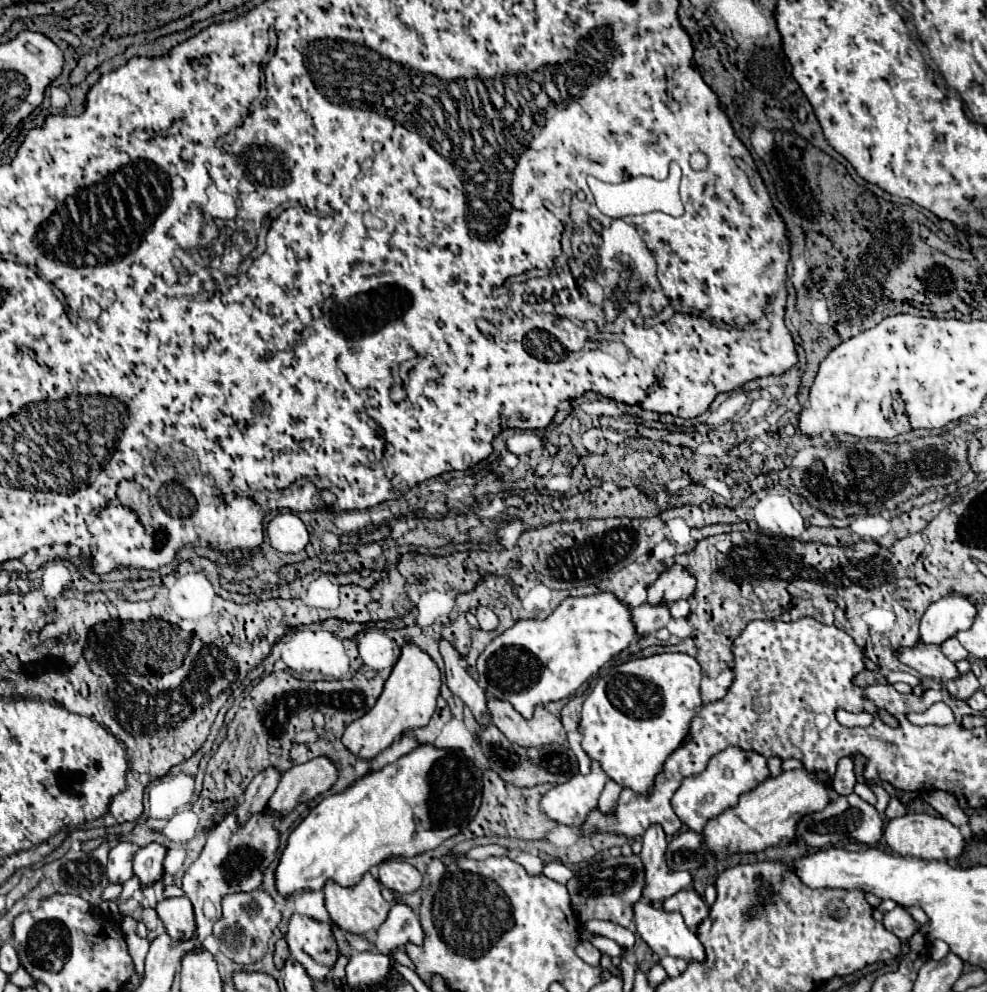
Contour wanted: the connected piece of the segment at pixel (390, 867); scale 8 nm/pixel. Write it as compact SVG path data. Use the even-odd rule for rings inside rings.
M392 857L382 861L382 865L378 865L378 881L400 895L406 895L422 885L422 875L408 861Z

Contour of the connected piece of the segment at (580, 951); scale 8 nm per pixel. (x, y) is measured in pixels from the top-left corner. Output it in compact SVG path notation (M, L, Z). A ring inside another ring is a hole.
M580 941L578 947L576 947L576 955L578 955L584 963L594 965L594 967L600 967L600 955L602 955L602 953L600 953L592 943Z

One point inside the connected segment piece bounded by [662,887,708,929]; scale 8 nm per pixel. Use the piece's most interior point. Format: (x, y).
(687, 901)

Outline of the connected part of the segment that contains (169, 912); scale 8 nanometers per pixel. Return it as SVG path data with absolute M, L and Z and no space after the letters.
M188 897L160 899L156 905L156 913L162 919L170 937L194 937L194 913Z

